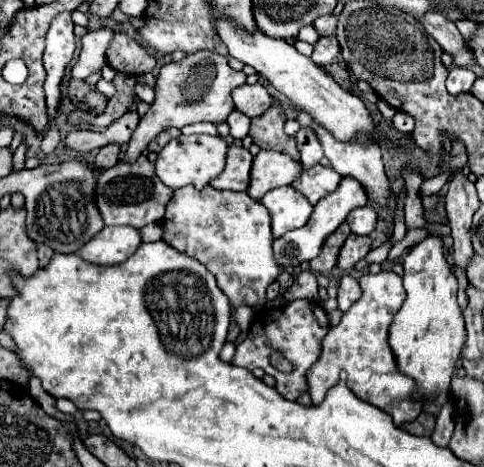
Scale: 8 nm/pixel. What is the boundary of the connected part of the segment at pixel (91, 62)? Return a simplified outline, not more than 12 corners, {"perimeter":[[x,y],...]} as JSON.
{"perimeter":[[110,27],[82,37],[78,61],[70,79],[86,79],[106,63],[114,39]]}

